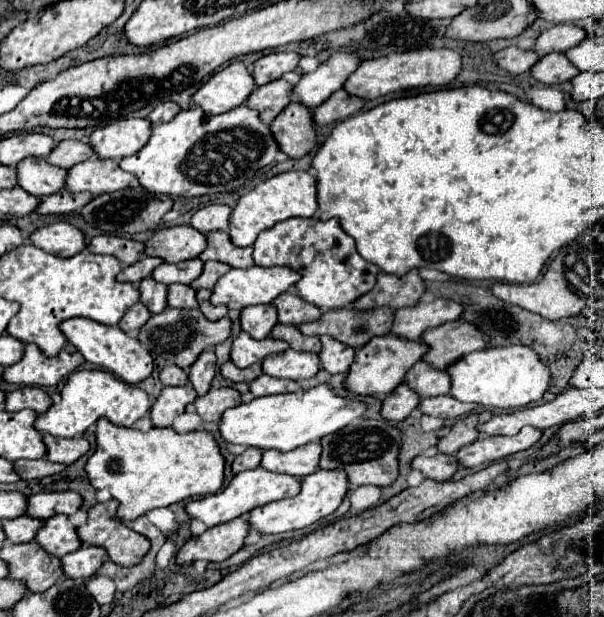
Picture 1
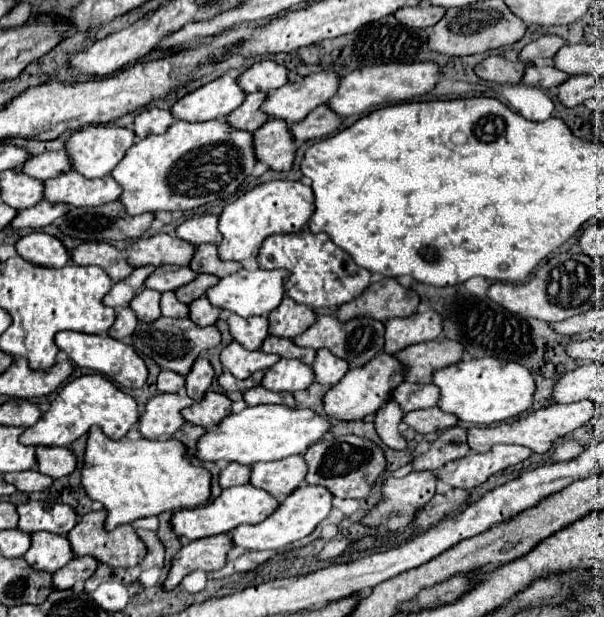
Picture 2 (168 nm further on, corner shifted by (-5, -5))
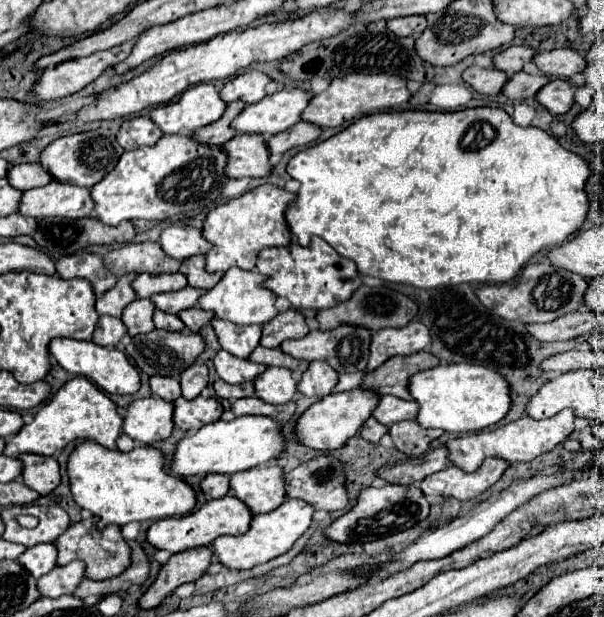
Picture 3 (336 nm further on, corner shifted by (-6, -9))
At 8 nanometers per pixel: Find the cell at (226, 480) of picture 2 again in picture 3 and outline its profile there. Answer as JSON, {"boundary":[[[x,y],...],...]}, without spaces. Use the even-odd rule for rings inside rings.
{"boundary":[[[207,475],[201,483],[199,483],[201,491],[213,499],[225,497],[229,493],[229,477],[223,475]]]}

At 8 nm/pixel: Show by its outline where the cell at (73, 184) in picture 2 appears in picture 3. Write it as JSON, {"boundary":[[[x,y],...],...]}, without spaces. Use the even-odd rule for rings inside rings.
{"boundary":[[[51,181],[45,187],[29,189],[19,201],[17,213],[33,219],[45,217],[65,217],[81,219],[91,211],[89,189],[79,189],[77,185]]]}

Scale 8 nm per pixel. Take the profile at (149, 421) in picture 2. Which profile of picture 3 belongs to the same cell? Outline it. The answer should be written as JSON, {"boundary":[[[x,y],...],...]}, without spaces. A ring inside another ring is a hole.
{"boundary":[[[147,397],[137,399],[127,405],[123,417],[123,433],[141,445],[151,445],[155,441],[167,439],[173,431],[173,403]]]}

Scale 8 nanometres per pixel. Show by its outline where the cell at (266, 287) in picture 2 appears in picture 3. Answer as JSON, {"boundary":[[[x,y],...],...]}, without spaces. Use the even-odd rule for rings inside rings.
{"boundary":[[[229,269],[223,273],[221,281],[209,289],[201,299],[199,299],[199,307],[201,309],[209,309],[215,313],[217,319],[223,319],[223,321],[231,321],[231,323],[237,323],[237,325],[251,325],[251,323],[257,323],[257,325],[263,325],[267,321],[271,321],[279,311],[275,307],[275,293],[271,293],[269,289],[261,289],[259,281],[263,277],[259,277],[255,271],[243,271],[243,269]]]}

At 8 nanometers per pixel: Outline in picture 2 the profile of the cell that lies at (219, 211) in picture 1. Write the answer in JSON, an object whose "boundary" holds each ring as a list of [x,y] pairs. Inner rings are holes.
{"boundary":[[[218,215],[192,217],[176,229],[176,235],[194,245],[202,245],[202,243],[218,245],[222,241],[222,233],[218,233]]]}

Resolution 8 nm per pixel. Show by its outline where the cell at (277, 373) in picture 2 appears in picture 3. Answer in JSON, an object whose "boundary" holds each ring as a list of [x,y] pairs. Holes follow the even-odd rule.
{"boundary":[[[269,367],[255,379],[255,397],[265,403],[281,405],[293,399],[297,393],[297,381],[285,367]]]}

